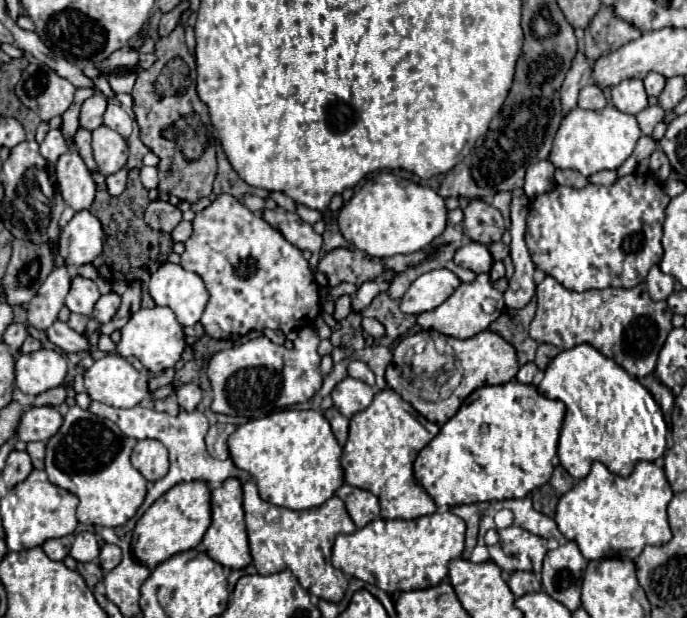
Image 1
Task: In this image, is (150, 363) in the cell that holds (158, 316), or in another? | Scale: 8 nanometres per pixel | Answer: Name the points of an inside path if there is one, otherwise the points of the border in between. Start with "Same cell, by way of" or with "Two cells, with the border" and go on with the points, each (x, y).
Same cell, by way of (155, 340)

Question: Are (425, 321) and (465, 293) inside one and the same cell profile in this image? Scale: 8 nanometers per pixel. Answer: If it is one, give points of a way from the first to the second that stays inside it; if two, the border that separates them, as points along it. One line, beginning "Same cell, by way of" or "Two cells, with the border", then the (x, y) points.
Same cell, by way of (453, 318)

